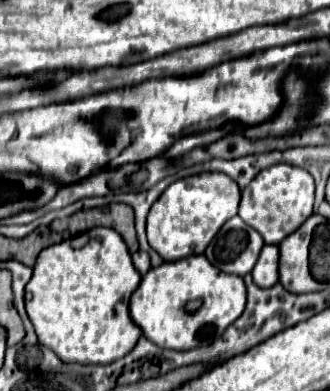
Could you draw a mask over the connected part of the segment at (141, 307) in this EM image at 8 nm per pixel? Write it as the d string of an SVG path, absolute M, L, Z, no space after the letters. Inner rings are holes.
M190 255L180 261L164 261L142 277L138 289L130 297L130 317L158 347L186 351L210 345L214 339L218 339L224 329L242 315L244 305L246 285L242 277L216 271L216 267L212 267L204 255ZM200 297L204 299L202 309L196 315L188 315L182 307Z

